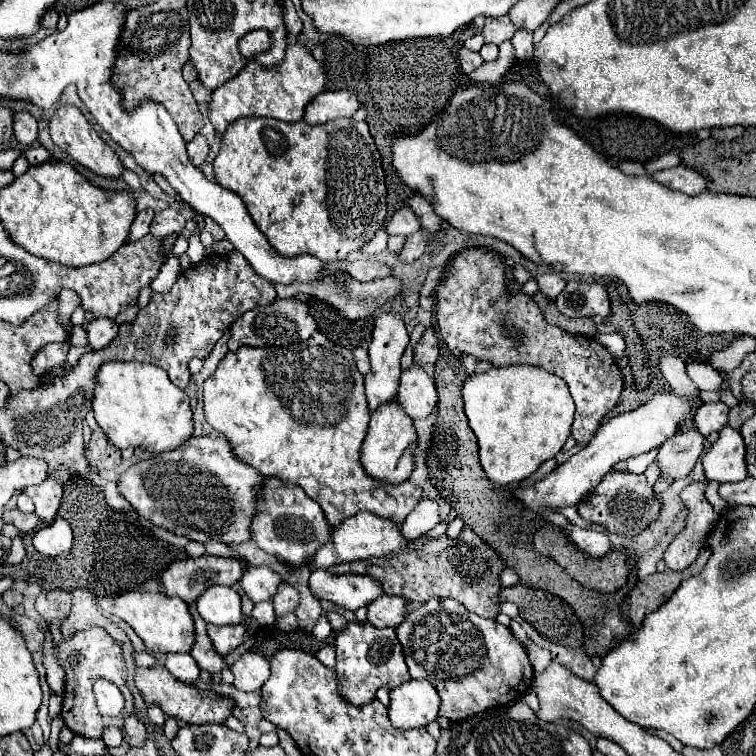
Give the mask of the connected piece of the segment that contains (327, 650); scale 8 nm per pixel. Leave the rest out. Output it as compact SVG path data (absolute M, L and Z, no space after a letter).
M324 646L316 652L316 658L326 666L326 668L334 668L334 646Z

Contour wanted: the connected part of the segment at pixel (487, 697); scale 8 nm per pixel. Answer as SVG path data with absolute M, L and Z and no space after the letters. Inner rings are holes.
M432 598L418 610L412 610L396 628L396 634L410 676L432 682L442 700L438 716L450 722L466 720L492 706L510 704L532 686L534 670L528 654L514 640L510 628L470 614L452 598Z

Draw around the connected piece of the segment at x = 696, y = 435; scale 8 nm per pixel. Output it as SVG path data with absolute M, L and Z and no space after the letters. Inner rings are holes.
M684 428L676 436L672 436L662 448L658 448L656 460L660 462L662 476L682 478L686 476L704 448L704 436L696 428Z

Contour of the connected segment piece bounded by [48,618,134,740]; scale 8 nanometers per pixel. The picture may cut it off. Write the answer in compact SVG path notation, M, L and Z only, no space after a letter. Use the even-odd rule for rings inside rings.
M64 618L60 620L54 620L50 626L48 626L48 634L52 636L52 642L54 642L54 654L56 654L56 660L58 664L64 668L66 672L66 682L64 682L64 706L62 706L62 720L64 724L74 732L74 734L80 734L84 738L92 738L92 740L98 740L102 738L102 730L106 726L118 726L122 728L124 720L134 712L134 698L132 698L132 692L128 690L126 686L126 662L124 662L124 656L122 656L122 648L112 640L112 636L104 630L104 628L88 628L84 632L74 632L72 638L64 638L62 634L62 624L64 624ZM78 652L82 656L82 660L72 666L70 662L70 654ZM96 678L106 678L110 680L112 684L116 684L120 688L120 692L124 694L124 710L118 718L106 718L106 716L100 716L98 708L96 708L96 700L94 700L94 694L92 694L92 682Z

